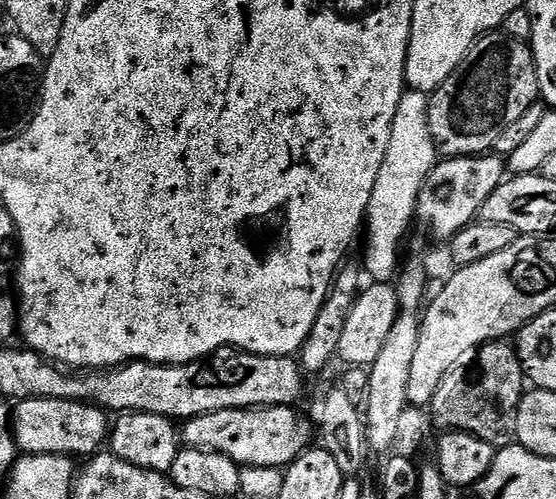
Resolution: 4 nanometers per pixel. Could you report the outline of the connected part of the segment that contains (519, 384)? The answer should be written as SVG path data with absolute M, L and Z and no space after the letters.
M510 341L486 342L474 354L459 365L445 372L445 380L437 387L429 407L429 418L440 431L460 430L485 440L485 444L496 448L512 445L516 441L517 408L525 393L525 375L519 359L519 351Z

